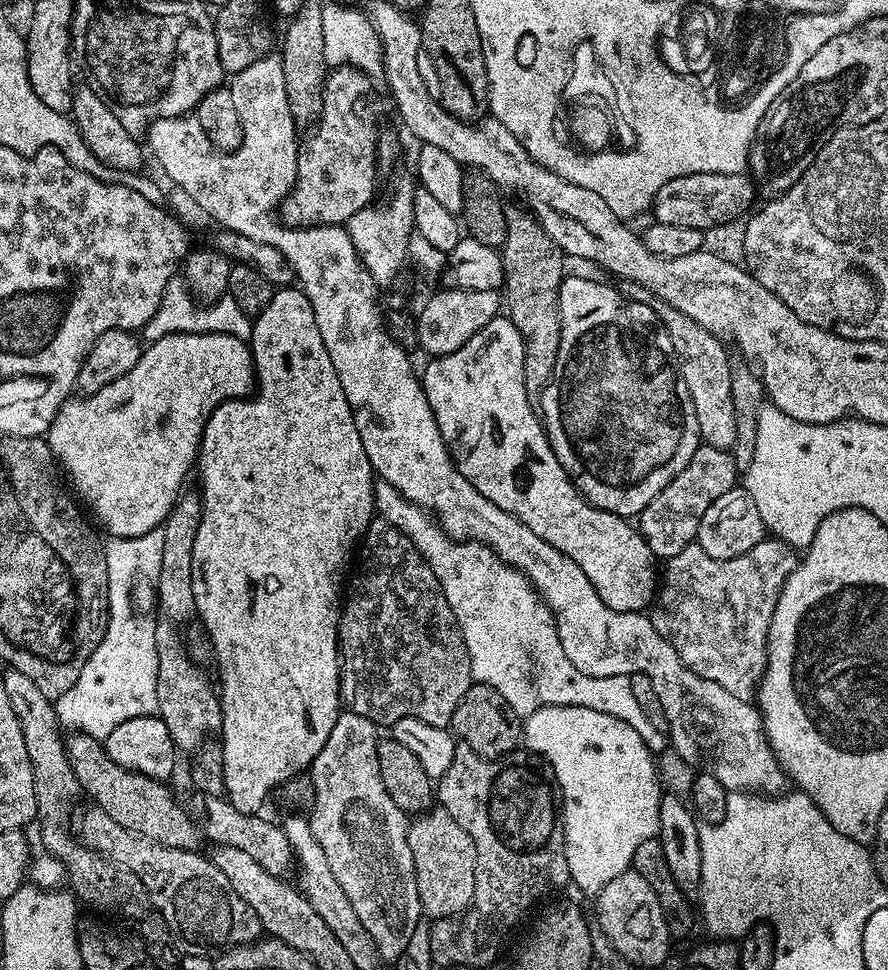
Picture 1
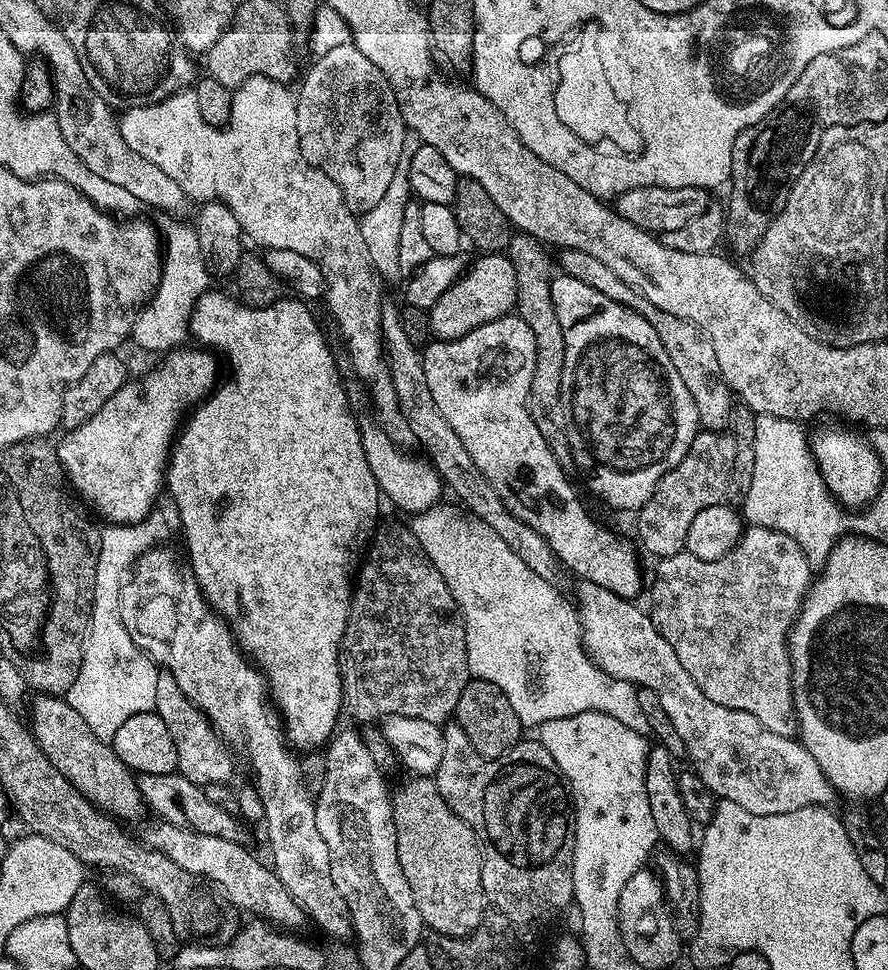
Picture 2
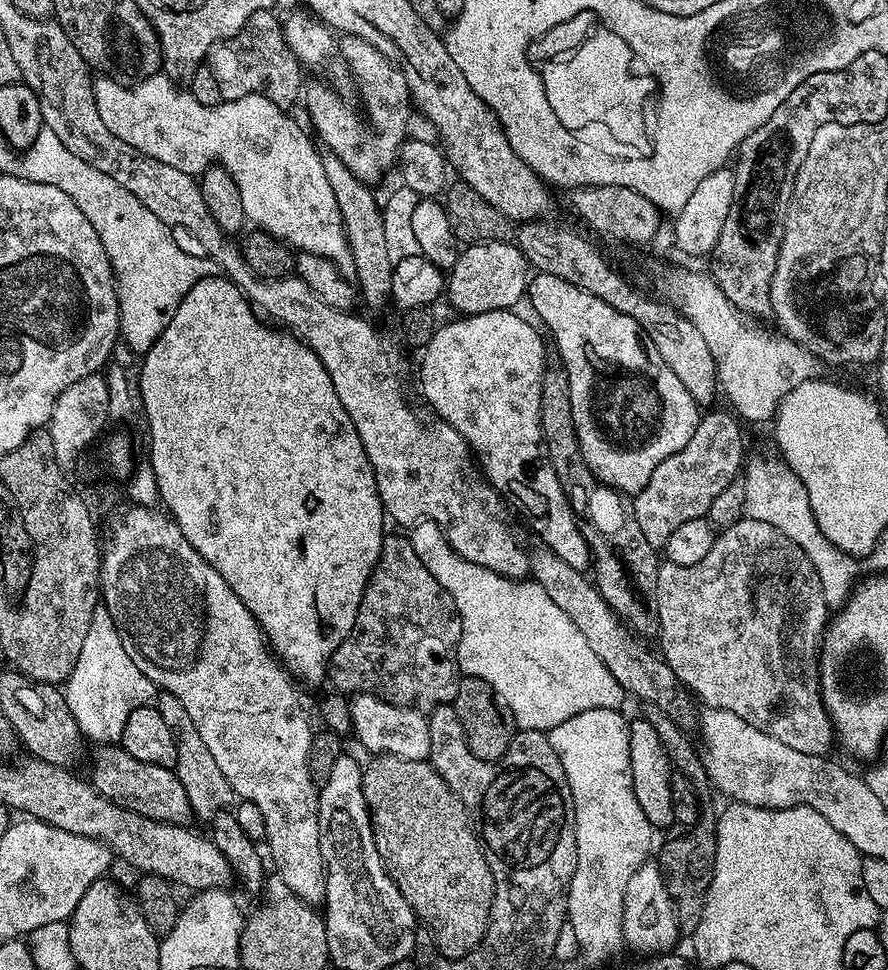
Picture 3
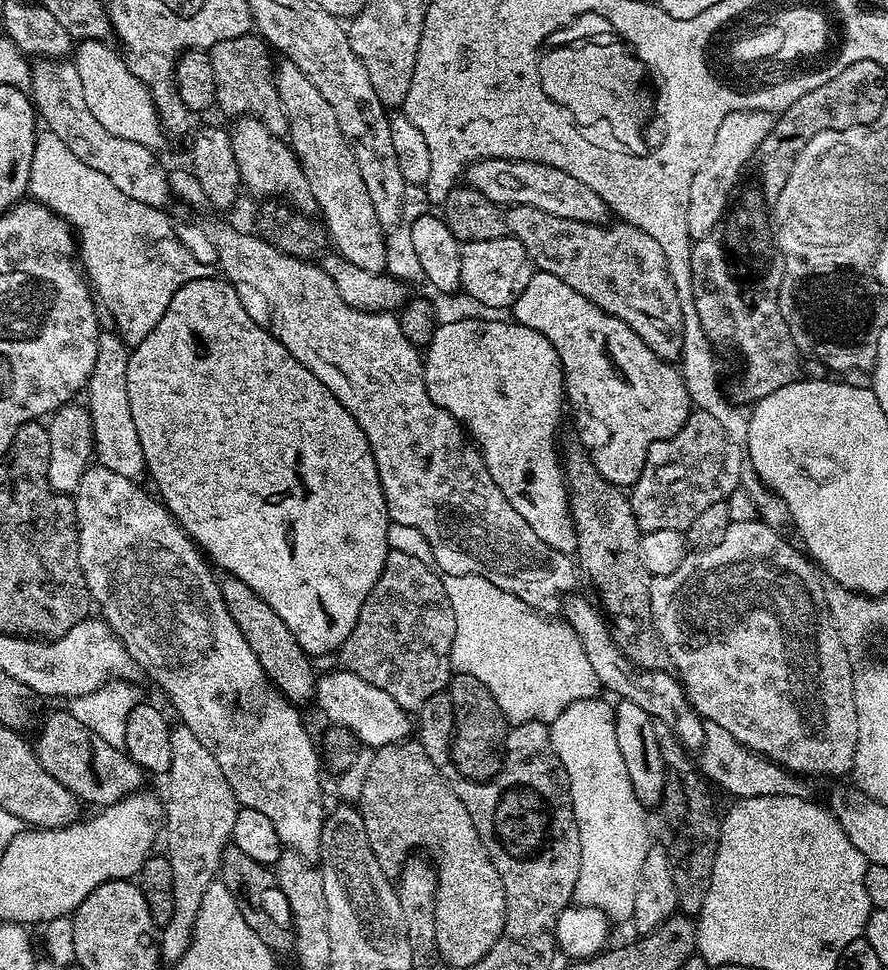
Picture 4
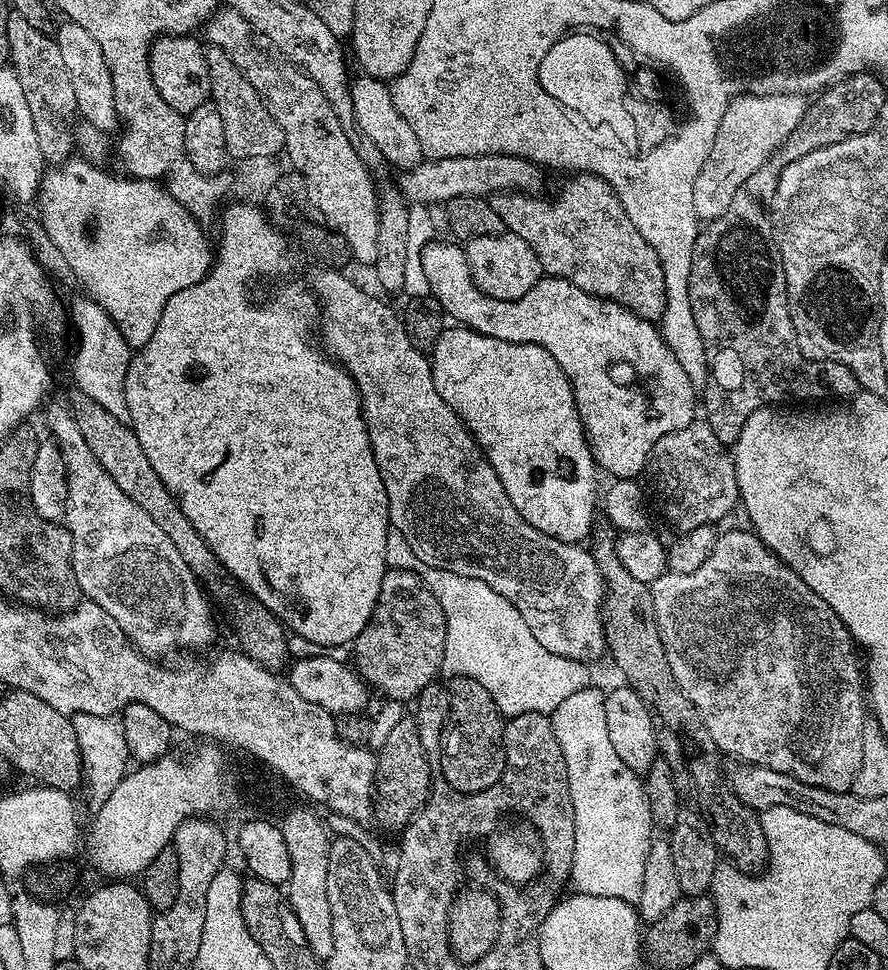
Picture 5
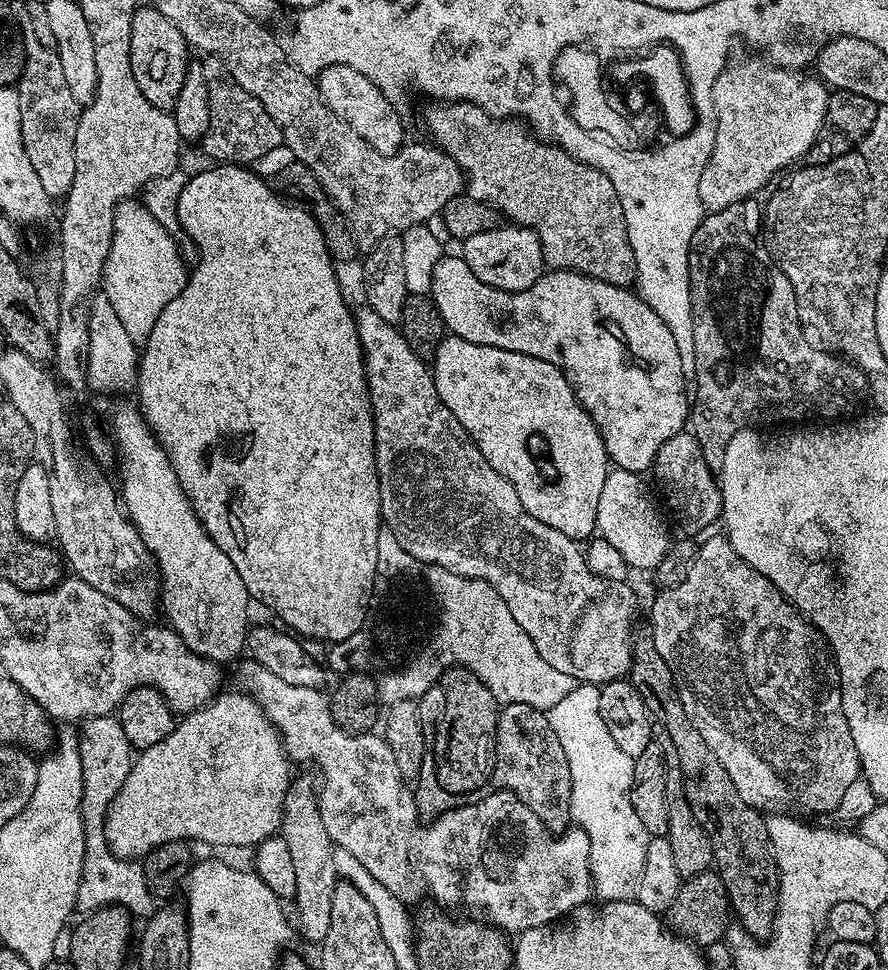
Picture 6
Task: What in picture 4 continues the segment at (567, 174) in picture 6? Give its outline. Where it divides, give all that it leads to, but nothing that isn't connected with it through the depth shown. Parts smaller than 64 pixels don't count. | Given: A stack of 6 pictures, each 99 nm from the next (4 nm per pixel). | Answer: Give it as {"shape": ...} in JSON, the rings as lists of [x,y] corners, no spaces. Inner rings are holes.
{"shape":[[[521,204],[511,205],[504,217],[508,235],[526,246],[526,254],[539,271],[562,278],[562,282],[578,290],[582,298],[590,298],[594,306],[626,322],[626,326],[630,326],[630,330],[634,330],[634,334],[638,334],[642,342],[646,342],[646,346],[658,354],[658,358],[669,362],[679,361],[682,354],[682,302],[678,302],[678,290],[674,290],[674,278],[670,278],[666,254],[662,254],[662,246],[658,246],[658,242],[654,242],[646,230],[638,230],[627,222],[605,226],[570,218],[554,218],[554,214],[545,214],[542,210]]]}

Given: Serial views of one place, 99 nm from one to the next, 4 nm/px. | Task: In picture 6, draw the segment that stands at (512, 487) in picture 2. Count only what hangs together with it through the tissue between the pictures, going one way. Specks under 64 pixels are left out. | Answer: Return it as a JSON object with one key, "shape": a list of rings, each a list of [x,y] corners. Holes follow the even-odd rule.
{"shape":[[[451,334],[445,335],[443,342],[438,346],[436,356],[430,361],[430,367],[434,386],[438,390],[438,398],[442,398],[446,410],[450,410],[450,414],[454,414],[458,422],[462,422],[462,426],[468,431],[478,450],[482,450],[482,458],[486,458],[486,462],[490,462],[490,466],[494,466],[494,470],[498,470],[498,474],[502,474],[502,478],[506,478],[506,482],[514,486],[514,491],[518,493],[518,502],[522,502],[527,512],[534,518],[538,518],[538,522],[546,522],[546,526],[554,526],[554,530],[562,530],[562,534],[566,534],[571,540],[587,541],[597,531],[598,498],[601,497],[603,483],[610,471],[610,461],[606,454],[606,446],[602,442],[602,434],[598,434],[598,426],[594,426],[590,414],[586,414],[586,410],[578,402],[564,374],[559,372],[549,360],[534,358],[530,354],[518,354],[514,350],[498,350],[498,346],[482,346],[474,342],[466,342],[466,338],[458,338]]]}

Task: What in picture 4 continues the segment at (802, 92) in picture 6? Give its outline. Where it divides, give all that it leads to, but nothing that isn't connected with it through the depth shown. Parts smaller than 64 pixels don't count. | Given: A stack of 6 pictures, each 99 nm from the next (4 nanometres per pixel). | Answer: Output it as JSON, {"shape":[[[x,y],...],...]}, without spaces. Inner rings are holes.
{"shape":[[[729,111],[722,126],[718,128],[718,134],[714,136],[714,146],[707,162],[702,166],[702,170],[698,170],[698,174],[694,174],[694,182],[690,182],[686,226],[690,226],[693,241],[715,232],[723,221],[730,207],[730,197],[737,191],[754,150],[758,150],[762,138],[770,134],[773,123],[774,116],[770,112]]]}

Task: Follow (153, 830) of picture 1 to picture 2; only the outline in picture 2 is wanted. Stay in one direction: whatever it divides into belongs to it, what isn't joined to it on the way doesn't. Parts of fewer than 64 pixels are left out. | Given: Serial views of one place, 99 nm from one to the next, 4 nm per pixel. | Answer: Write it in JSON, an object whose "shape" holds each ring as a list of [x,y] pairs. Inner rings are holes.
{"shape":[[[40,694],[35,698],[37,700],[32,704],[32,720],[30,719],[32,736],[36,739],[36,744],[42,750],[42,754],[46,754],[46,758],[50,758],[50,762],[58,770],[58,774],[62,774],[62,778],[70,781],[74,790],[82,793],[88,801],[107,813],[109,817],[125,822],[124,820],[136,820],[143,812],[146,812],[137,777],[131,768],[124,765],[122,758],[118,758],[111,743],[98,738],[98,734],[94,734],[94,730],[90,730],[90,726],[86,726],[82,714],[78,714],[78,710],[74,710],[74,706],[70,706],[64,696]]]}

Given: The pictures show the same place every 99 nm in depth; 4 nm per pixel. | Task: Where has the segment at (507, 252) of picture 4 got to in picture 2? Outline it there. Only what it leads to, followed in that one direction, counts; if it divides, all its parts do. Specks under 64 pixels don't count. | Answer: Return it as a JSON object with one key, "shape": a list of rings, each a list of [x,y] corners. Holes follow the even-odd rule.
{"shape":[[[490,252],[480,254],[475,257],[477,260],[467,265],[463,274],[434,302],[432,308],[427,309],[428,313],[428,331],[437,340],[457,340],[470,330],[478,330],[478,326],[486,326],[486,322],[494,322],[498,318],[509,315],[516,307],[516,295],[518,294],[518,278],[514,274],[512,260],[504,252]]]}

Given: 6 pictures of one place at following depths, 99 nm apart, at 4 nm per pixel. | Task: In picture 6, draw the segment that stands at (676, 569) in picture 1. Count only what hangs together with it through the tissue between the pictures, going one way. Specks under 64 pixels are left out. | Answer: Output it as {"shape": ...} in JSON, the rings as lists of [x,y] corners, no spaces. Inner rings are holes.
{"shape":[[[727,535],[712,536],[696,549],[696,561],[690,566],[690,574],[673,588],[663,589],[660,597],[652,604],[652,629],[650,635],[658,654],[666,658],[666,666],[670,666],[672,676],[676,680],[676,689],[680,692],[682,706],[686,714],[698,726],[698,734],[706,738],[706,746],[726,766],[726,774],[730,774],[730,782],[734,782],[734,790],[742,794],[742,802],[752,808],[759,808],[761,813],[776,814],[787,804],[801,804],[808,812],[835,813],[842,802],[843,794],[850,784],[861,779],[860,759],[854,746],[854,738],[850,738],[850,726],[846,722],[846,714],[842,714],[840,701],[840,675],[836,673],[836,662],[823,636],[816,631],[807,618],[779,592],[771,582],[758,570],[754,570],[730,546]]]}

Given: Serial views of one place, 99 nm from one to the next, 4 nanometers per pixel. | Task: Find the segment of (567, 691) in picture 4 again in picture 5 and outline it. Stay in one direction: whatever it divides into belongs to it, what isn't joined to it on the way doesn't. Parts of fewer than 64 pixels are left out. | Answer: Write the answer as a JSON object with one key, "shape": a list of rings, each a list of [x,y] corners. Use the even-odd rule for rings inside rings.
{"shape":[[[424,568],[422,575],[446,618],[441,673],[448,678],[465,676],[482,682],[501,716],[511,718],[527,712],[550,714],[570,694],[589,687],[589,665],[550,654],[530,634],[530,626],[522,622],[522,614],[498,590],[478,578],[466,578],[441,568]]]}

